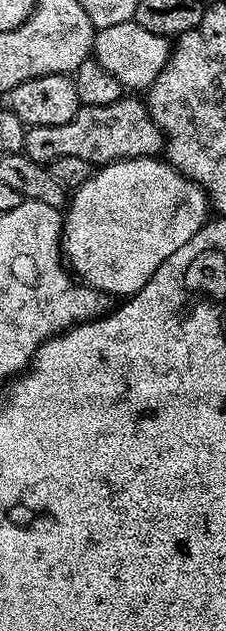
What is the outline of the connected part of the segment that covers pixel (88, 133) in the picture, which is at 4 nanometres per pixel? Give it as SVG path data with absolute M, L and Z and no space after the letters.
M123 96L112 104L81 106L68 124L29 127L22 148L29 158L43 164L49 164L60 156L80 156L80 160L88 160L100 167L107 162L119 162L122 158L161 155L164 139L162 129L152 120L145 101L138 96Z

